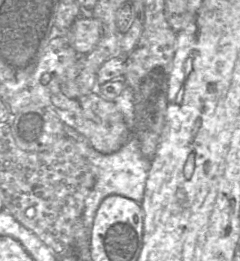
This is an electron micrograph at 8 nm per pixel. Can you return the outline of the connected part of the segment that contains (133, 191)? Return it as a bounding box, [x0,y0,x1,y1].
[63,124,151,242]

